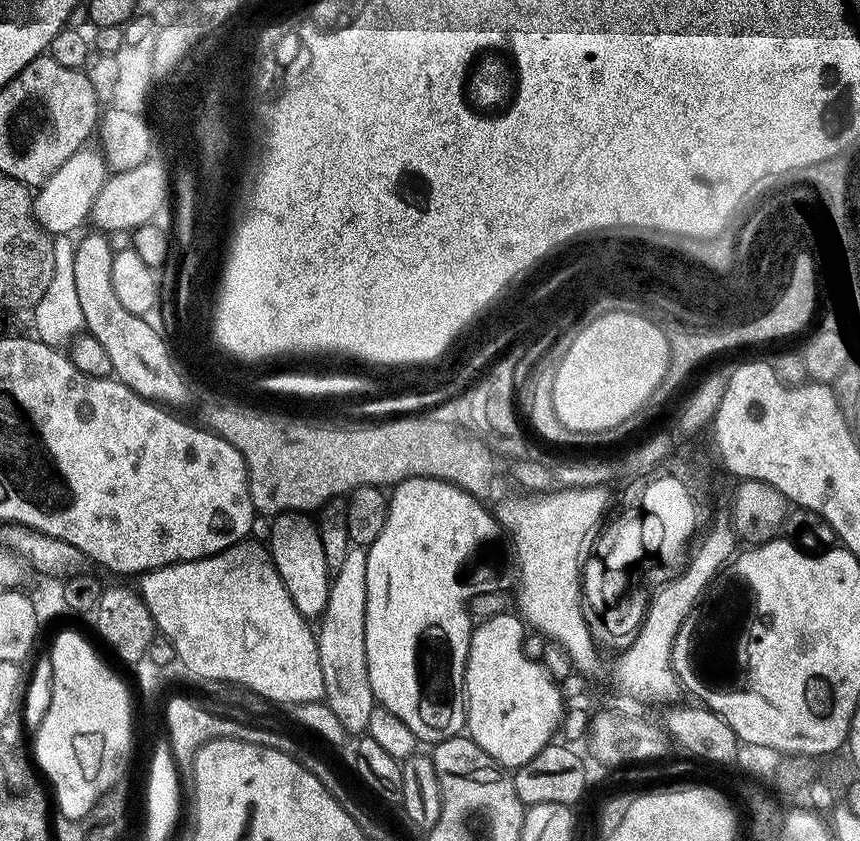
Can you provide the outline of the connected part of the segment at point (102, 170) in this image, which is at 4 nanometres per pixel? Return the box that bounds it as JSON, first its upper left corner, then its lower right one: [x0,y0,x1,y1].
[34,146,110,238]

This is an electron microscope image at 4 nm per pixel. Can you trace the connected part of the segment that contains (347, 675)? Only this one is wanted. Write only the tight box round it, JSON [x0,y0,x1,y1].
[315,547,377,737]

